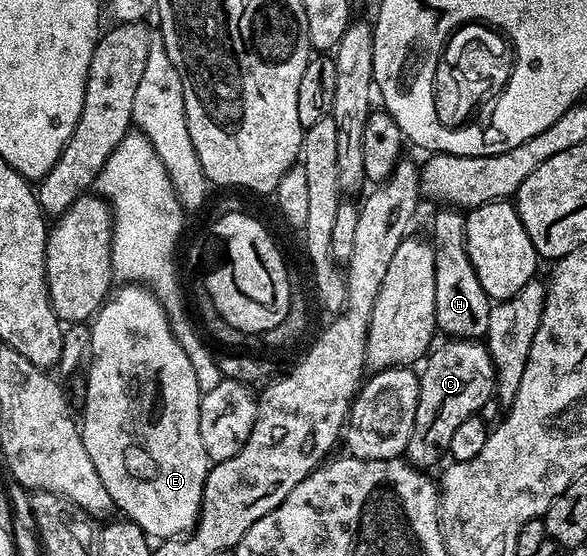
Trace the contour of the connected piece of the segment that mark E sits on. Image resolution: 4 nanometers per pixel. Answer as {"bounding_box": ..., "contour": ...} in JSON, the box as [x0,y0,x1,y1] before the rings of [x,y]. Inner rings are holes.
{"bounding_box":[81,284,209,538],"contour":[[[127,284],[120,288],[123,289],[119,293],[116,291],[104,303],[89,324],[91,327],[91,369],[88,370],[87,376],[85,375],[87,392],[81,398],[81,404],[83,404],[81,431],[85,450],[89,450],[89,458],[93,458],[93,466],[97,466],[97,474],[105,490],[109,490],[116,509],[126,519],[135,521],[135,524],[141,526],[141,530],[146,532],[148,537],[179,538],[190,533],[195,526],[195,521],[199,519],[199,509],[203,507],[203,487],[209,467],[205,446],[201,446],[201,426],[199,425],[201,393],[197,386],[197,374],[193,374],[193,362],[189,362],[189,354],[181,350],[181,342],[177,342],[171,329],[171,319],[167,317],[167,312],[161,306],[155,293],[150,288],[137,284]]]}

